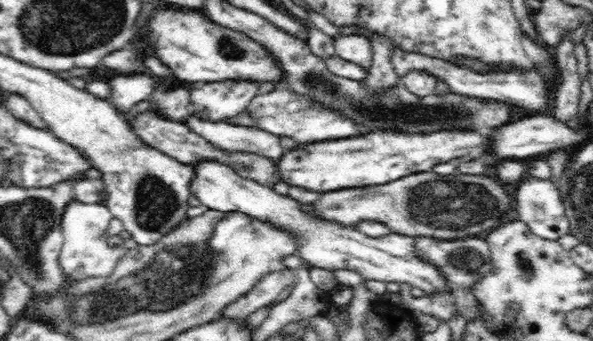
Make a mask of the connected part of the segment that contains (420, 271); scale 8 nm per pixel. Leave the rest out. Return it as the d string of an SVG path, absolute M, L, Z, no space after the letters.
M199 161L193 163L195 177L191 181L191 193L207 205L208 209L220 213L237 211L284 229L296 237L296 254L312 265L312 268L322 268L335 272L336 270L351 270L361 275L364 281L396 281L406 289L417 287L429 293L449 293L449 282L433 266L415 252L415 238L391 232L389 235L372 238L354 227L317 217L311 212L301 209L301 204L288 195L276 193L273 188L263 187L252 179L239 177L232 167L218 161Z

